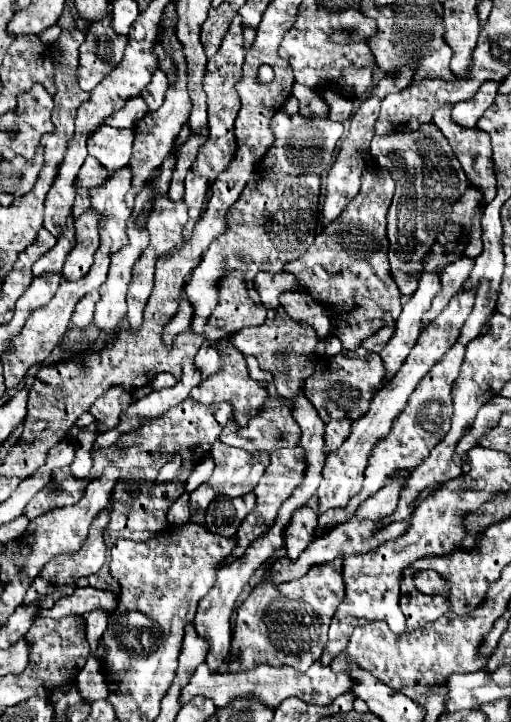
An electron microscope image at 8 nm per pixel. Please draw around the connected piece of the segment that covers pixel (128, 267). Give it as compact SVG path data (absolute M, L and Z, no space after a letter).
M150 181L144 185L144 189L136 195L136 203L132 209L132 217L130 217L130 225L128 225L128 243L118 249L118 253L114 253L112 263L110 263L110 271L108 271L108 279L106 283L100 287L100 301L96 303L96 313L94 313L94 323L108 331L110 335L114 333L114 329L118 329L124 323L126 317L126 291L130 285L130 277L132 277L132 265L134 261L140 257L142 249L148 245L148 233L146 233L146 225L142 229L138 229L138 225L134 225L134 221L138 221L138 213L142 213L142 209L146 209L146 201L150 201Z

